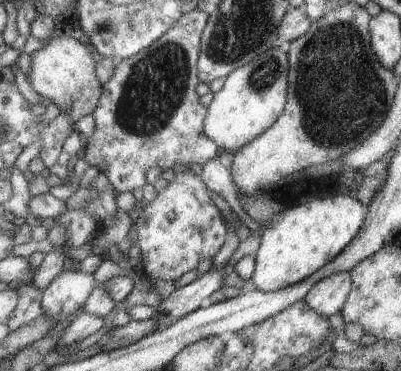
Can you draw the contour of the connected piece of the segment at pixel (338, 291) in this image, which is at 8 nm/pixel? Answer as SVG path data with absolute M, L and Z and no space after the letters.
M336 272L320 282L316 282L308 296L304 298L310 306L310 310L330 318L334 312L340 312L348 294L354 290L352 286L352 274L350 272Z

